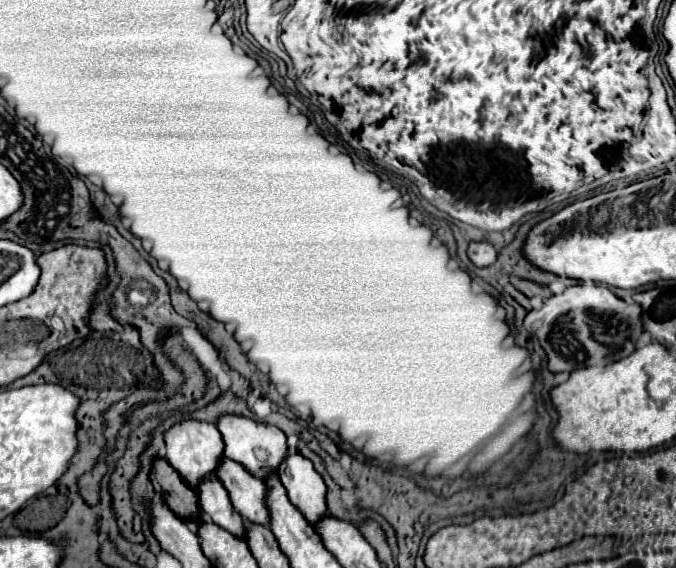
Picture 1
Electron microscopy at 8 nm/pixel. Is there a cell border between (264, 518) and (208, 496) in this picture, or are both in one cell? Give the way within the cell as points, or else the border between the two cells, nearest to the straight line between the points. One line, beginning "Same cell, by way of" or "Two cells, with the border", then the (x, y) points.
Two cells, with the border (215, 478), (220, 480), (220, 483), (226, 488), (232, 505), (247, 521), (247, 524)

